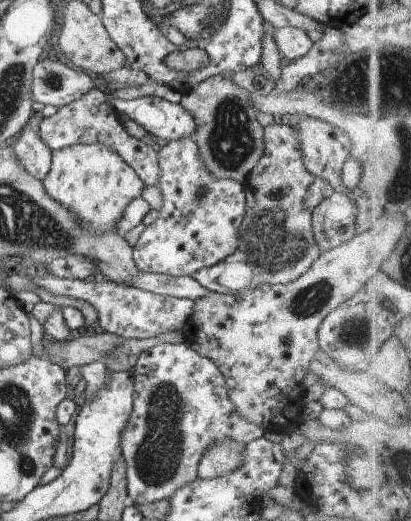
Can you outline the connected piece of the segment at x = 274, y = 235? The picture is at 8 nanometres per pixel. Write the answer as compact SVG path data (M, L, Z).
M275 124L264 128L263 156L248 176L248 183L243 185L246 195L246 213L238 232L237 250L222 262L201 269L192 276L192 279L209 292L243 294L272 284L287 284L304 275L308 268L319 259L321 252L316 246L312 233L312 211L304 205L307 189L316 181L316 178L305 168L296 131L297 129L293 129L290 125Z

